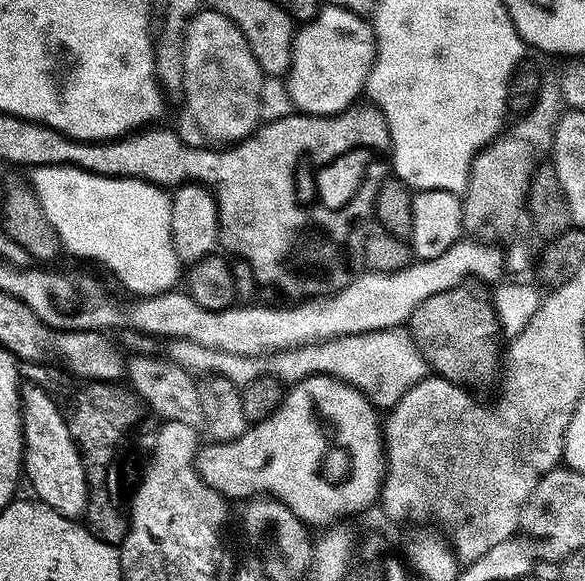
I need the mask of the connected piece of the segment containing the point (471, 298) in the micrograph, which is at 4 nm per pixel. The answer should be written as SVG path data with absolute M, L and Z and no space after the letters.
M466 281L427 297L414 309L407 328L428 366L442 379L469 385L472 379L489 379L496 367L498 370L503 343L501 347L497 340L499 328L493 296L484 282Z

